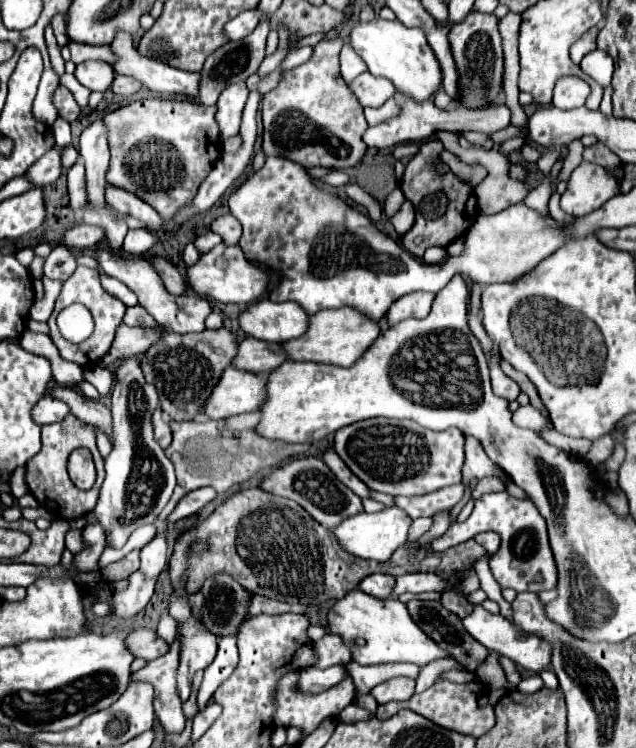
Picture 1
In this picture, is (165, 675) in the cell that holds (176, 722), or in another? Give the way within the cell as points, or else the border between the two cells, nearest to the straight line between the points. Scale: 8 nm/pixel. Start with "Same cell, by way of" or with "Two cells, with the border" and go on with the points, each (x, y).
Same cell, by way of (166, 699)

